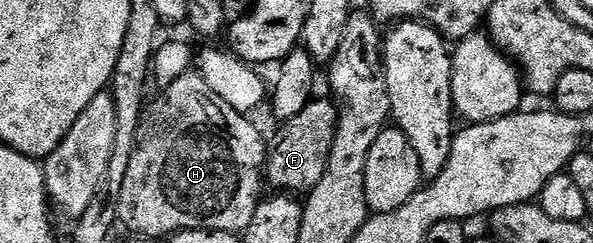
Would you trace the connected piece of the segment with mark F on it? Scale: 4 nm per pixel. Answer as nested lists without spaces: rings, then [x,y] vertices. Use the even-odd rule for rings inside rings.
[[[313,99],[305,111],[301,111],[301,115],[286,118],[284,125],[287,126],[272,139],[268,149],[266,146],[265,181],[270,188],[271,185],[275,188],[272,190],[287,195],[306,195],[321,183],[321,175],[325,175],[333,149],[340,115],[340,106],[331,101]]]

